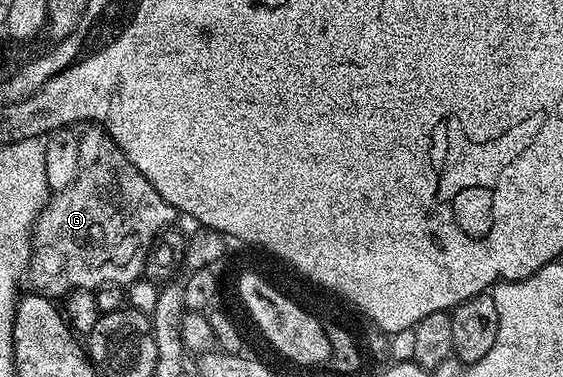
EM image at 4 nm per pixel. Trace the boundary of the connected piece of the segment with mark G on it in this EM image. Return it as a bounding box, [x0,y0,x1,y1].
[31,166,178,300]

